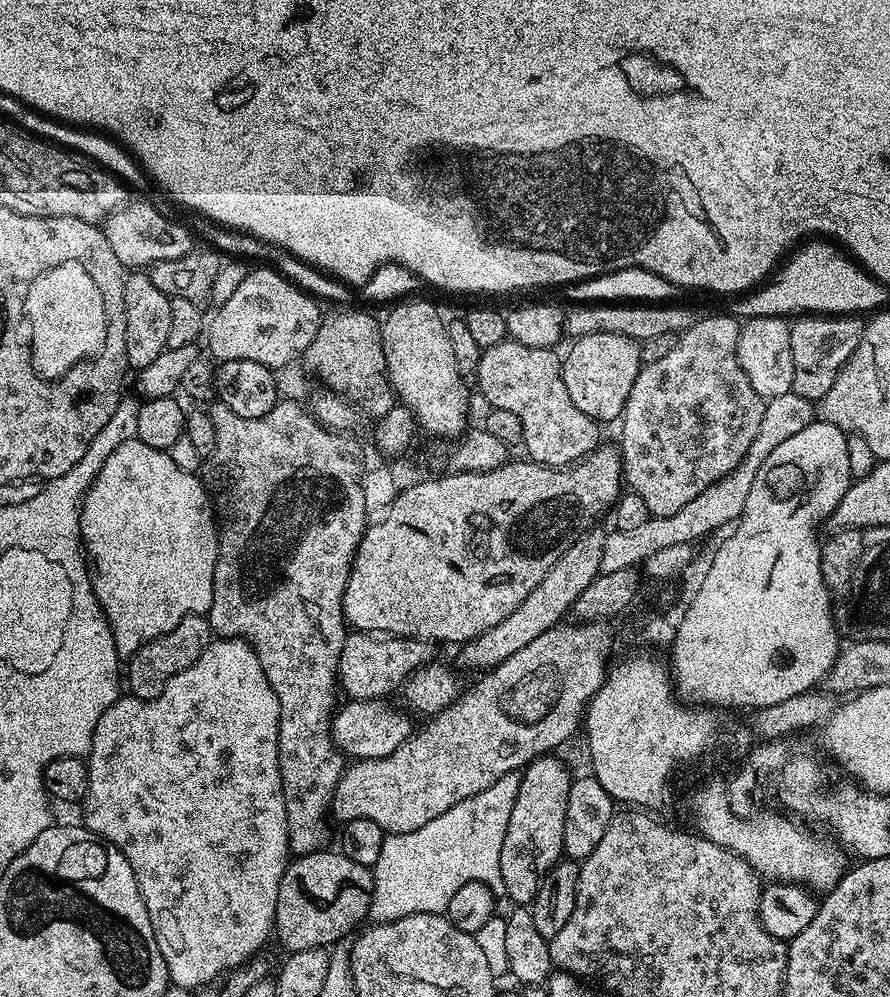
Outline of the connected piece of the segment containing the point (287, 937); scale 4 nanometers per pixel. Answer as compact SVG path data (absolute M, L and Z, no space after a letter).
M332 851L296 856L282 874L274 936L289 953L335 946L345 939L351 928L359 929L369 919L372 868L354 862L343 851Z

